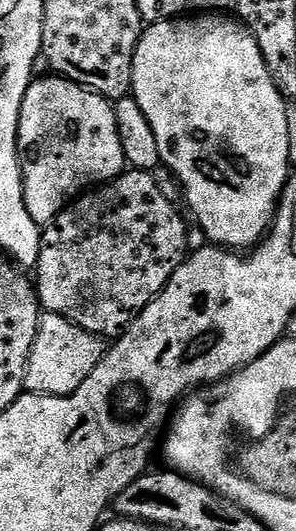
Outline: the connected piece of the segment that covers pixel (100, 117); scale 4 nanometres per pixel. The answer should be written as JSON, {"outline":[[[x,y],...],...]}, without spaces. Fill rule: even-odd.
{"outline":[[[63,77],[37,78],[28,86],[18,125],[24,204],[41,225],[51,223],[73,199],[93,185],[124,174],[126,164],[113,104]]]}

